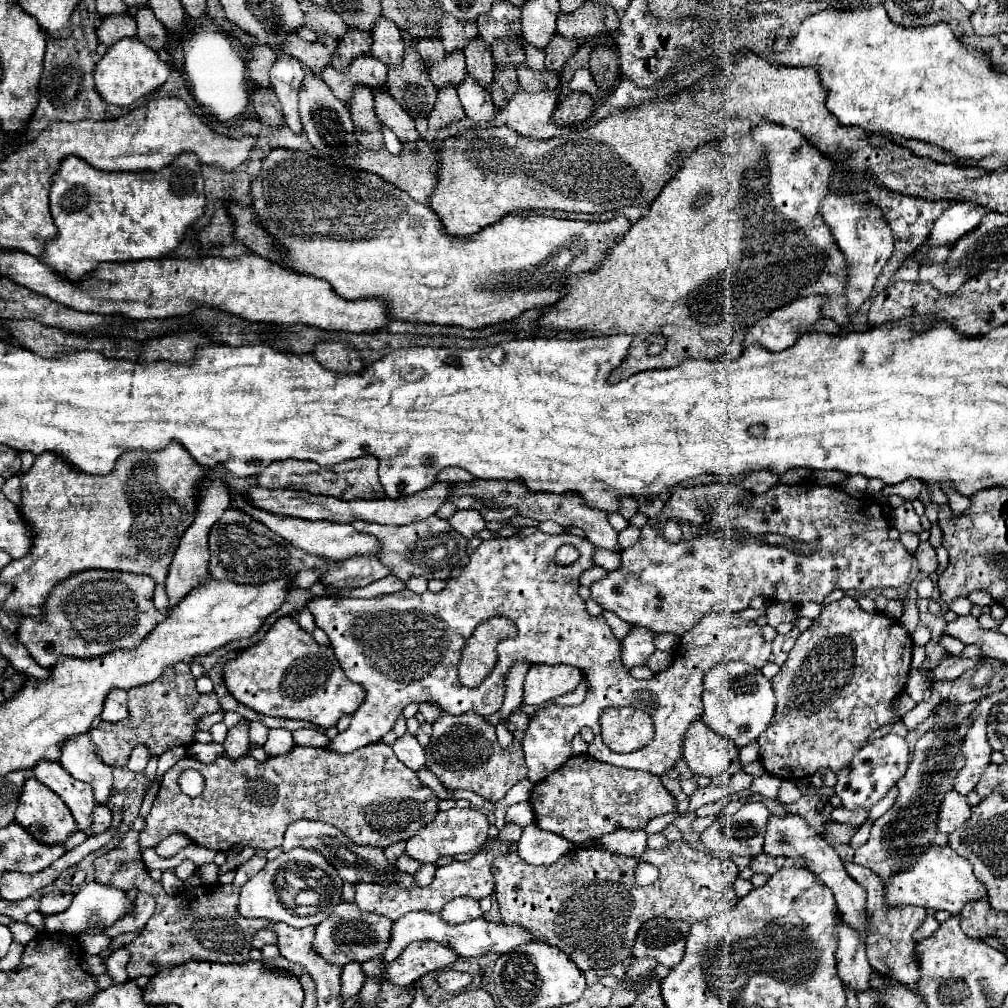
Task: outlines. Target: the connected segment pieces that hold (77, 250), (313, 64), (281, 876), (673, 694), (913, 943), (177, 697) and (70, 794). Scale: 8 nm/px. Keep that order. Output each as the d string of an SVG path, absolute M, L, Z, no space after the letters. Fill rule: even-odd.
M190 153L178 155L162 171L138 171L138 173L104 173L84 159L66 157L58 171L52 175L50 185L50 213L58 227L58 233L46 241L42 261L54 267L58 273L68 275L70 267L82 261L102 263L102 261L142 261L142 259L160 259L172 253L186 229L204 213L204 191L202 191L200 163Z
M286 35L286 43L280 47L286 55L296 57L306 67L310 67L316 75L330 63L330 55L336 51L336 39L332 35L318 37L318 41L304 41L300 35Z
M296 847L294 851L280 853L274 861L250 877L240 893L238 913L244 917L264 917L272 921L288 923L290 927L310 927L322 923L330 915L332 907L342 901L342 879L338 871L322 859L318 851Z
M542 531L528 535L528 537L506 537L506 539L486 539L482 545L470 555L470 563L462 571L460 577L450 579L446 587L440 593L430 593L426 591L424 595L416 595L410 589L404 589L400 593L392 595L380 595L380 597L334 599L334 597L318 597L308 601L308 609L312 611L316 625L326 631L330 637L330 645L334 649L336 659L340 661L340 667L344 673L354 681L360 683L366 689L366 699L358 707L358 711L352 715L350 727L344 733L338 733L334 739L328 741L326 749L334 753L352 753L360 747L366 747L370 743L380 741L388 731L392 731L398 715L408 703L422 703L430 701L440 705L446 713L450 715L462 715L466 711L474 711L482 717L488 717L496 713L502 705L504 699L504 677L510 669L512 663L516 661L528 661L528 663L570 663L578 667L580 671L586 673L588 677L588 695L582 705L578 707L558 707L550 705L536 711L526 729L522 747L524 747L524 759L528 765L528 779L532 783L542 781L548 777L552 771L556 771L566 759L572 755L570 741L572 737L586 725L594 731L594 741L588 745L590 757L598 761L606 761L616 767L626 767L626 769L642 769L642 771L652 771L654 775L662 775L668 769L676 765L676 761L682 757L682 743L686 739L686 731L690 725L702 717L702 679L704 673L710 671L718 663L728 663L728 661L742 661L754 667L764 667L770 659L772 645L764 641L760 627L754 621L742 619L736 613L710 613L704 615L702 621L698 621L690 631L685 633L680 642L679 653L672 665L658 675L654 675L648 681L638 681L632 679L630 673L622 667L620 663L620 641L614 639L608 623L604 617L592 617L586 613L584 601L578 597L576 589L580 587L580 573L588 567L592 567L592 551L594 545L584 539L576 537L570 533L562 535L546 535ZM562 545L572 545L580 549L580 557L576 563L562 567L554 561L554 555L558 547ZM492 615L504 615L514 625L518 627L516 637L508 637L500 641L498 645L498 661L494 671L480 683L480 687L464 687L458 681L458 661L460 661L460 651L466 643L466 639L472 635L474 627L482 623L484 619ZM608 707L634 707L634 709L644 709L652 721L654 721L654 739L650 745L632 751L632 753L610 753L610 749L604 745L600 737L600 715Z
M846 863L844 865L848 875L860 883L868 897L866 897L866 917L870 919L868 923L868 935L866 935L866 955L868 955L868 961L872 965L872 969L888 975L888 977L894 977L896 981L904 983L904 985L916 985L918 979L920 979L920 963L918 963L918 957L916 957L916 947L918 947L918 941L914 939L914 933L916 929L924 923L926 919L926 909L922 907L902 907L902 909L892 909L884 903L884 885L880 881L880 877L866 869L866 867L860 867L856 863Z
M176 663L166 667L164 677L152 683L144 683L127 691L130 704L130 717L122 723L106 723L104 727L94 727L88 735L96 745L96 755L108 765L124 767L130 751L136 743L144 743L150 749L150 755L162 755L178 743L192 743L192 735L196 731L194 721L206 713L214 713L220 709L216 693L202 695L196 691L194 677L190 673L188 663Z
M42 761L36 765L34 773L36 773L38 781L42 781L46 787L50 787L54 793L58 793L60 799L68 805L68 809L72 811L72 815L76 819L78 829L86 831L86 835L92 835L90 815L96 805L94 795L92 795L92 787L84 781L74 779L68 771L62 771L60 763Z

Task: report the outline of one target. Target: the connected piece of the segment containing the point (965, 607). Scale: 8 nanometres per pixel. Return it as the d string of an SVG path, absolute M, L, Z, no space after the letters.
M958 597L958 599L954 599L948 607L950 607L950 611L956 613L956 615L966 615L966 613L970 613L972 603L970 603L966 597Z

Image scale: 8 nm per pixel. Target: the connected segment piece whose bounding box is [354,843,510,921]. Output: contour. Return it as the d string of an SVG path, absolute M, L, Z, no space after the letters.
M496 843L490 847L488 853L480 851L476 855L472 855L466 861L454 861L446 867L438 867L438 875L434 877L434 881L428 887L410 887L410 889L400 889L400 887L384 887L384 885L376 885L376 883L358 883L356 885L356 905L362 911L374 911L378 915L384 915L388 919L400 919L406 913L412 911L428 911L428 913L438 913L448 901L452 901L454 897L474 897L474 899L482 899L484 895L492 895L494 893L494 881L492 881L492 861L504 853L510 851L510 843Z

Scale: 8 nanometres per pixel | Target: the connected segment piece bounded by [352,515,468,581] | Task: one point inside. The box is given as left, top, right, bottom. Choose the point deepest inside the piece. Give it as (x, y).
(431, 548)

